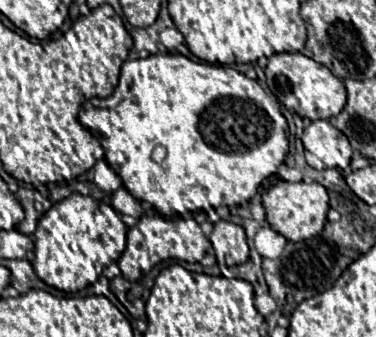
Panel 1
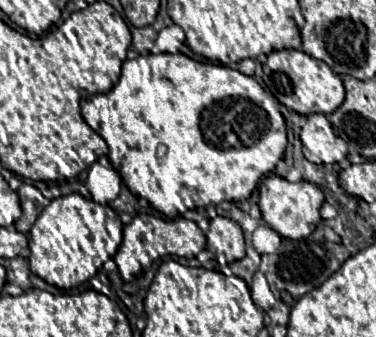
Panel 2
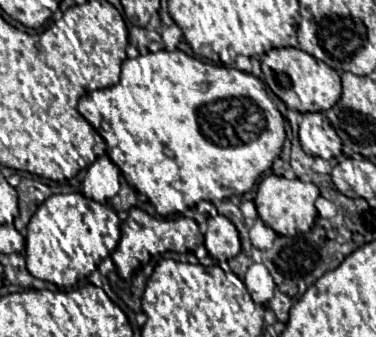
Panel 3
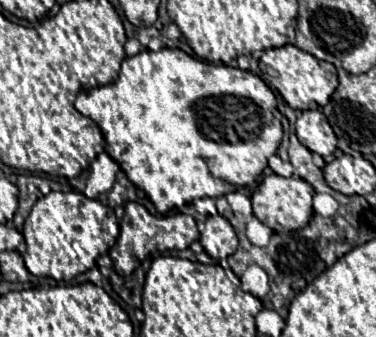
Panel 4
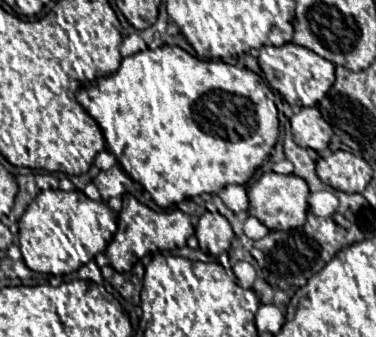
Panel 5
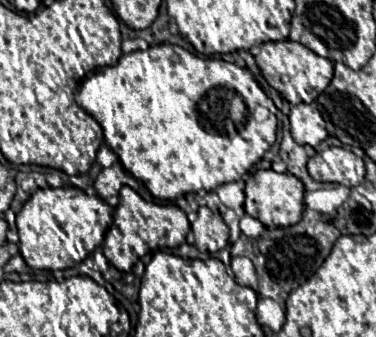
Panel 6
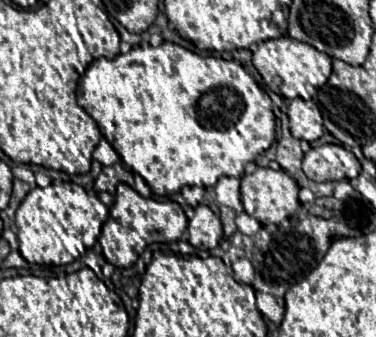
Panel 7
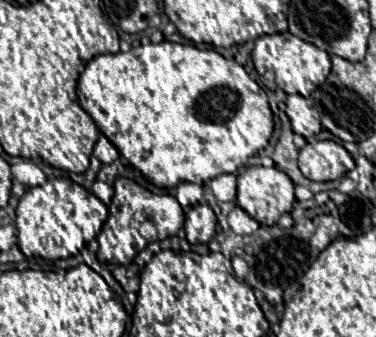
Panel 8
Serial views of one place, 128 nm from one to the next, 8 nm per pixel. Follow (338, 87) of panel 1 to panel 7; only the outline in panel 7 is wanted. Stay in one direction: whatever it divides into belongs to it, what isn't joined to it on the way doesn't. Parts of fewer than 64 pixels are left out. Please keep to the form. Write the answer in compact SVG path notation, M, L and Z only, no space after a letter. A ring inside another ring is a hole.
M282 36L276 40L266 40L260 42L254 50L252 62L256 66L256 70L260 72L260 76L264 78L266 86L276 92L278 96L282 94L284 98L301 97L304 100L313 99L318 88L322 88L332 72L332 60L328 54L318 52L316 48L312 48L310 44L298 42L290 36Z

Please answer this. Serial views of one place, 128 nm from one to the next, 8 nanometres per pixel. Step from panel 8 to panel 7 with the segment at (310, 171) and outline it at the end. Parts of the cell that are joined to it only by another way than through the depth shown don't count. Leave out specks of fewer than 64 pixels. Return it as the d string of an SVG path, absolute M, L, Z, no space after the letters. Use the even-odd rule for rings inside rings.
M324 144L304 154L302 170L314 182L354 180L360 174L360 162L348 148L338 144Z

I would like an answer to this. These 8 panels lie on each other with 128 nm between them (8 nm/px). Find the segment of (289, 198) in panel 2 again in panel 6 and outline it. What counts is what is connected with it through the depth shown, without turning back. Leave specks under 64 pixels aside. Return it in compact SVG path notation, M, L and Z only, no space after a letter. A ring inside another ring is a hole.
M258 170L246 178L246 204L244 210L248 216L256 216L266 228L284 228L298 224L304 212L304 184L292 174L278 174L274 170Z

